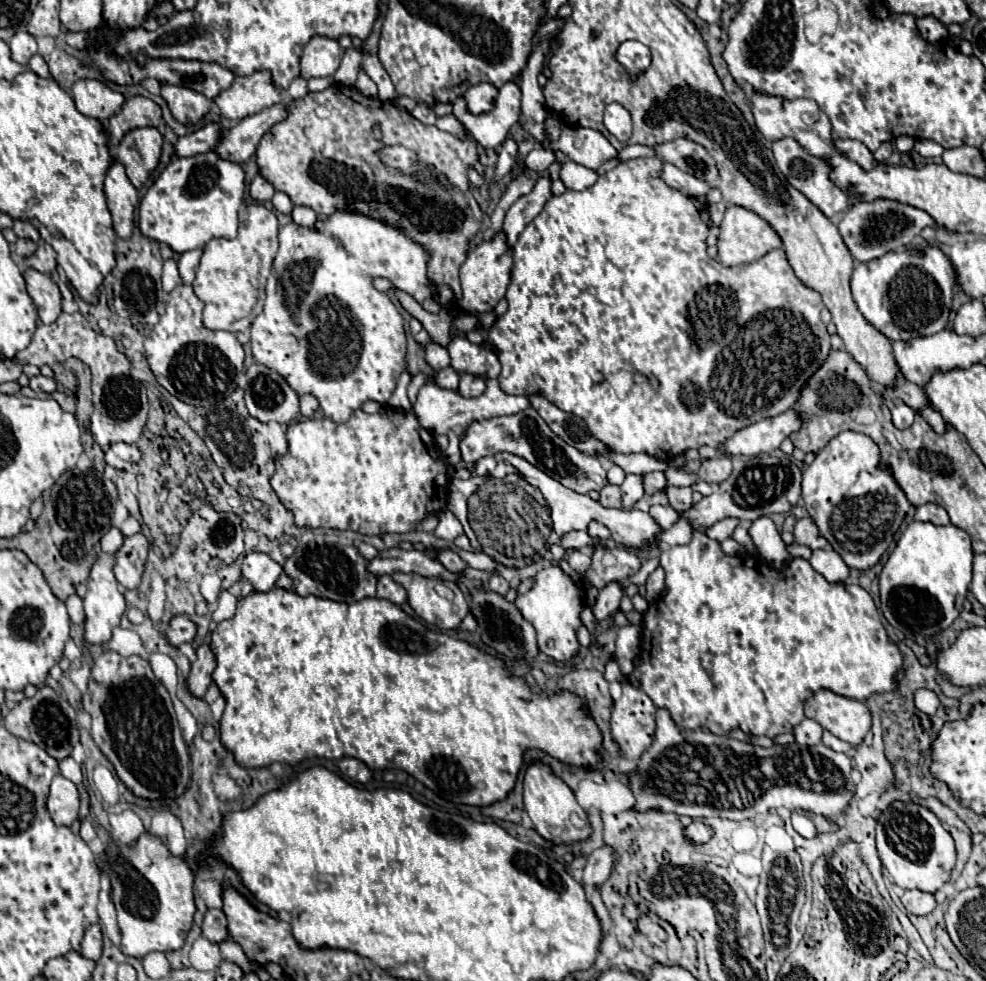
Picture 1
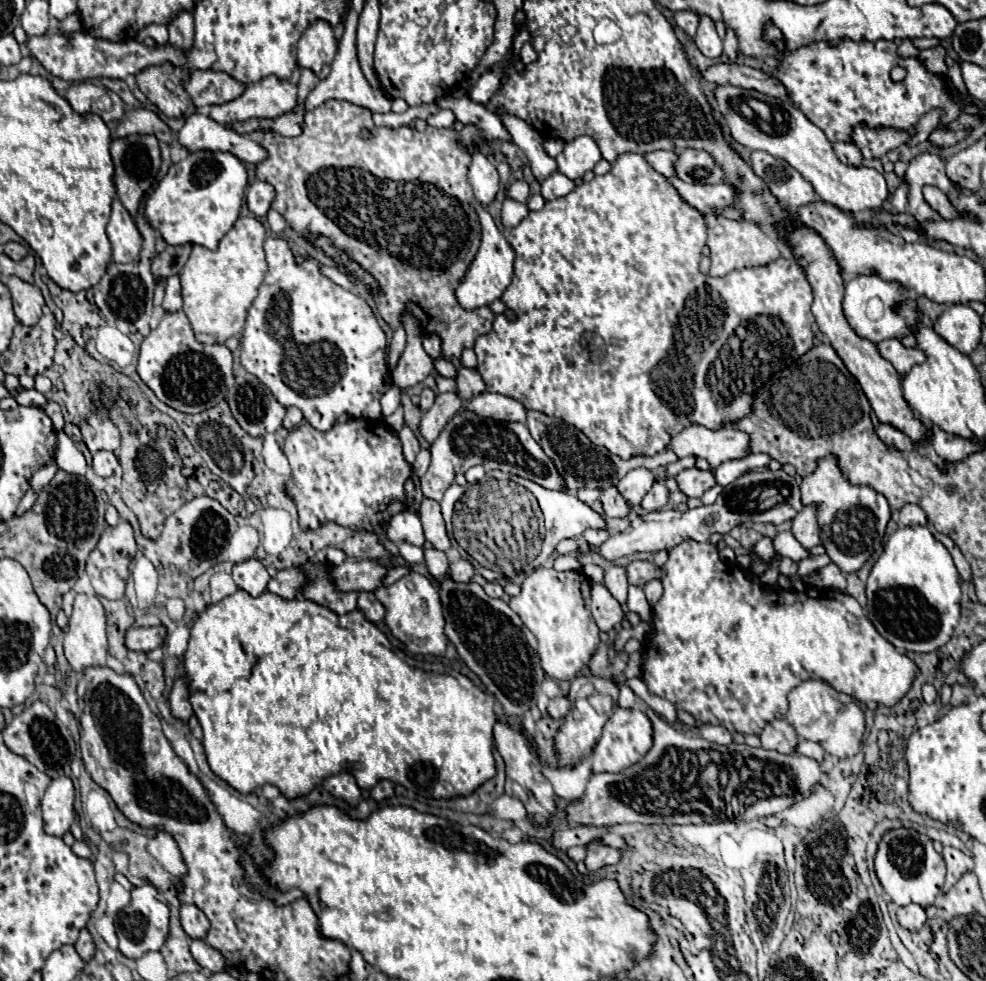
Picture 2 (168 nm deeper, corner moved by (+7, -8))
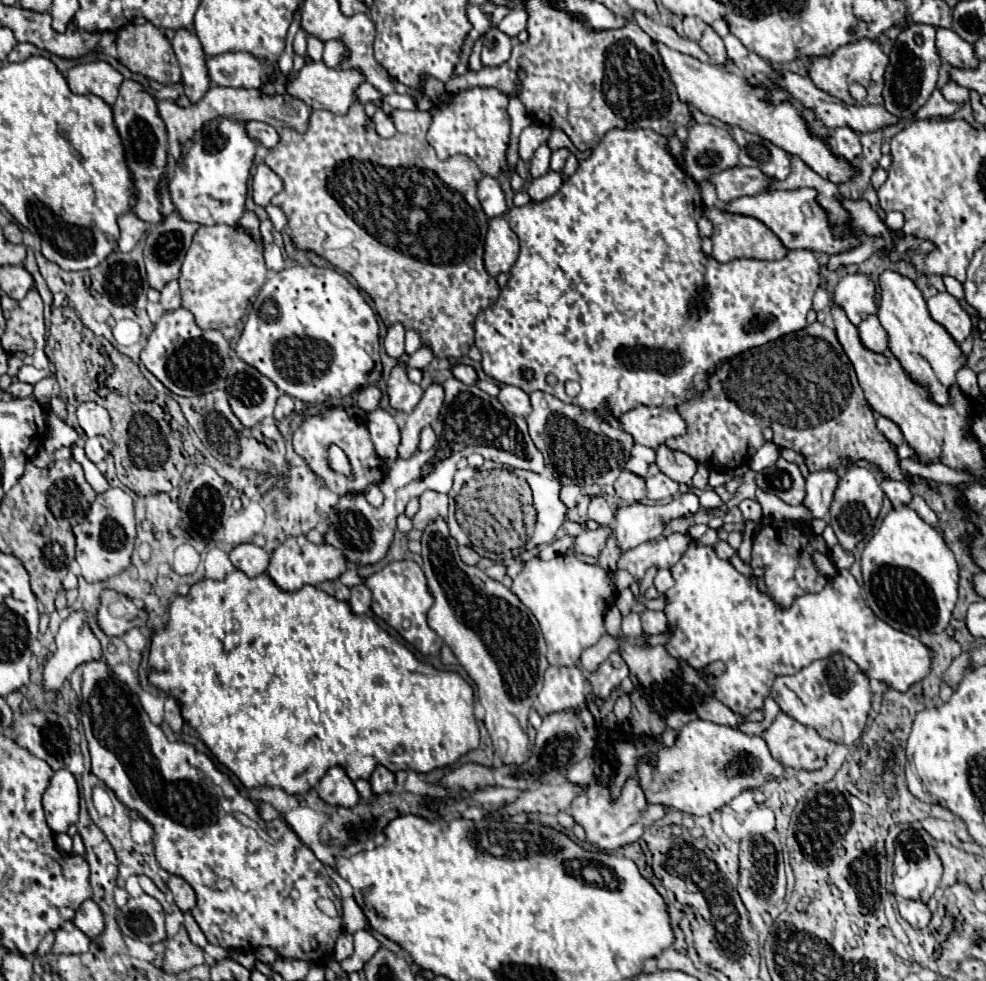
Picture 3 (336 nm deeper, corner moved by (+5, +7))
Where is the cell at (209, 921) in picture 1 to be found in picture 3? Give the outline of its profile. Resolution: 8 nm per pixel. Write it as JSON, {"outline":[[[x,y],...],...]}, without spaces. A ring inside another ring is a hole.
{"outline":[[[170,875],[170,879],[168,879],[166,885],[168,885],[168,889],[172,891],[174,903],[180,907],[180,911],[190,911],[190,909],[196,905],[194,891],[192,891],[192,887],[190,887],[182,877]]]}

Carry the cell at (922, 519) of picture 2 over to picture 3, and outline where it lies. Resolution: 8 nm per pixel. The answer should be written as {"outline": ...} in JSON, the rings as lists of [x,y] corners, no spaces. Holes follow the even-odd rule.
{"outline":[[[884,477],[884,479],[880,479],[880,489],[892,501],[894,509],[906,507],[910,503],[910,499],[912,499],[912,493],[910,493],[910,489],[908,489],[908,485],[904,481],[894,481],[890,477]]]}

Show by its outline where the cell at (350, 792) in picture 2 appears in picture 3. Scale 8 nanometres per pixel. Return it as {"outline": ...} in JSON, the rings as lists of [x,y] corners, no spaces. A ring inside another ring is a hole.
{"outline":[[[332,767],[326,771],[326,775],[318,783],[318,795],[324,803],[336,805],[336,807],[356,807],[358,803],[358,791],[354,783],[346,777],[342,767]]]}

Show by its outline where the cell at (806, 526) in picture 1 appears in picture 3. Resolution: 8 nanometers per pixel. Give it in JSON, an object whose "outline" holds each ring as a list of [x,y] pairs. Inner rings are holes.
{"outline":[[[836,469],[810,473],[810,477],[806,479],[804,505],[812,511],[812,517],[820,517],[820,519],[828,517],[828,509],[834,499],[838,481],[840,481],[840,475]]]}

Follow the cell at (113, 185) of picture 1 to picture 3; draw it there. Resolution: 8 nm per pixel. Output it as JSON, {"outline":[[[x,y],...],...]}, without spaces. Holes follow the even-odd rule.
{"outline":[[[126,213],[118,219],[118,225],[120,225],[118,247],[122,253],[130,253],[136,247],[136,243],[140,241],[140,237],[144,235],[146,223],[142,219],[138,219],[134,213]]]}

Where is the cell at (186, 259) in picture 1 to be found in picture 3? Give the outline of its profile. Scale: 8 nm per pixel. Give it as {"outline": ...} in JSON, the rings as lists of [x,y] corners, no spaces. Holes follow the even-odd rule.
{"outline":[[[170,281],[162,291],[160,291],[160,305],[164,307],[164,311],[174,311],[180,307],[180,289],[176,281]]]}

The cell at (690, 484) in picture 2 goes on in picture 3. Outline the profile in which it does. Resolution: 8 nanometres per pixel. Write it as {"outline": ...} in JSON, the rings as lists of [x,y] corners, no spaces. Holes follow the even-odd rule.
{"outline":[[[660,445],[656,449],[656,465],[676,483],[690,485],[692,475],[696,473],[696,461],[692,457],[686,457],[686,453],[672,451],[666,445]]]}

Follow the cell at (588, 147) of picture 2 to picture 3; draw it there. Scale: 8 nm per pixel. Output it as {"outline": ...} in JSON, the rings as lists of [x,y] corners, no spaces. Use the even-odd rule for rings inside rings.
{"outline":[[[558,149],[558,151],[554,151],[552,157],[550,157],[550,171],[562,171],[568,155],[570,155],[568,149]]]}

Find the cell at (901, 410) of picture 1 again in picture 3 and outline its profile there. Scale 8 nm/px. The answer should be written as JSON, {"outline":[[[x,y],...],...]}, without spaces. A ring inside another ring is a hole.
{"outline":[[[878,417],[878,429],[882,431],[882,435],[884,435],[894,447],[898,447],[898,445],[904,443],[898,425],[894,425],[890,419],[886,419],[886,417]]]}

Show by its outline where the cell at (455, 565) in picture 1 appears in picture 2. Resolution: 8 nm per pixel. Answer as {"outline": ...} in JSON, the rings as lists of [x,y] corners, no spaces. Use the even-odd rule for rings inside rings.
{"outline":[[[468,560],[452,562],[450,568],[448,568],[448,576],[450,576],[450,580],[454,580],[454,582],[470,582],[472,574],[474,574],[474,566],[472,566]]]}

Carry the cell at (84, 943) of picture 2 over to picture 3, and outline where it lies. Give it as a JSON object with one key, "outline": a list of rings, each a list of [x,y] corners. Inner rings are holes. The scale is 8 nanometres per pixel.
{"outline":[[[86,899],[76,915],[74,915],[74,925],[84,931],[90,939],[94,939],[96,935],[100,935],[104,931],[104,915],[102,915],[102,909],[92,901],[92,899]]]}

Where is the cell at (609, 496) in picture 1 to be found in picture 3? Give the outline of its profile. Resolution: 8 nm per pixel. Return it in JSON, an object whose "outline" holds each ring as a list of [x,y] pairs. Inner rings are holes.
{"outline":[[[622,471],[620,477],[614,483],[616,493],[624,501],[642,501],[646,499],[646,479],[640,475],[634,475],[630,471]]]}

